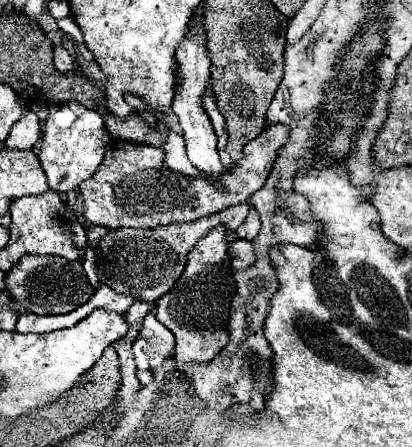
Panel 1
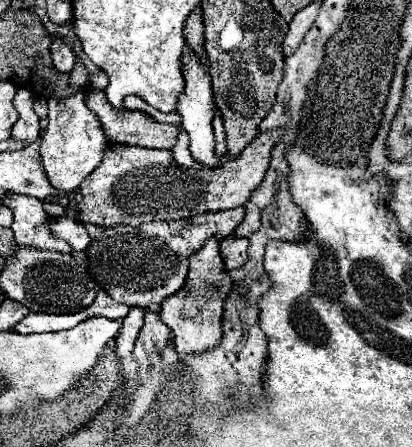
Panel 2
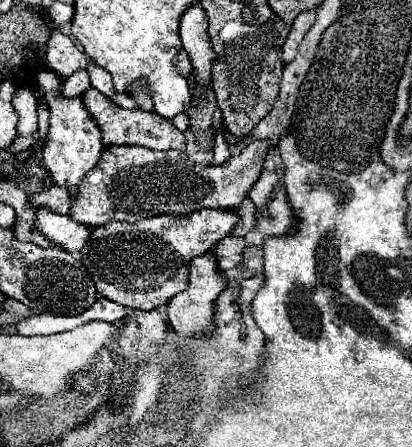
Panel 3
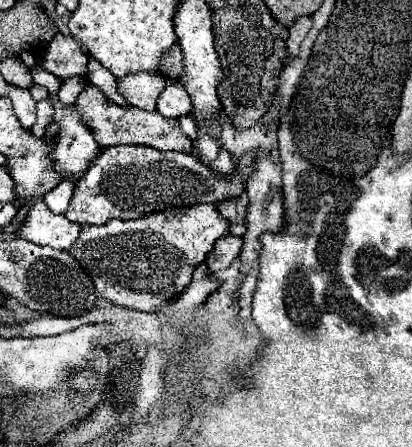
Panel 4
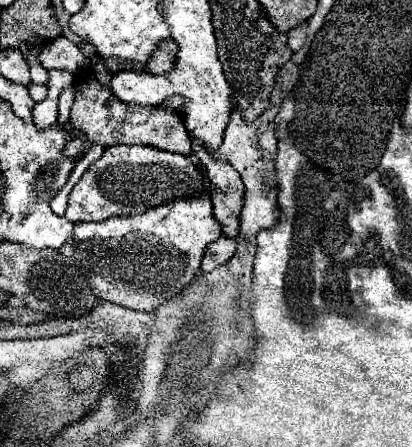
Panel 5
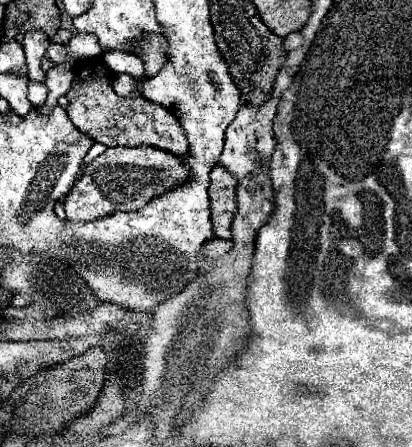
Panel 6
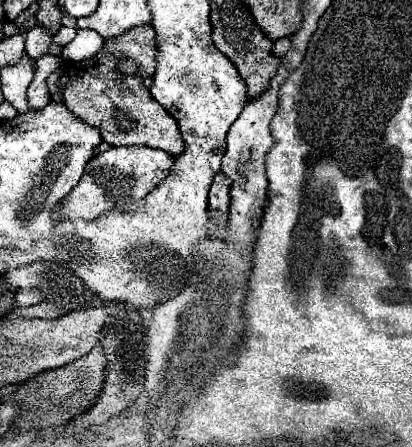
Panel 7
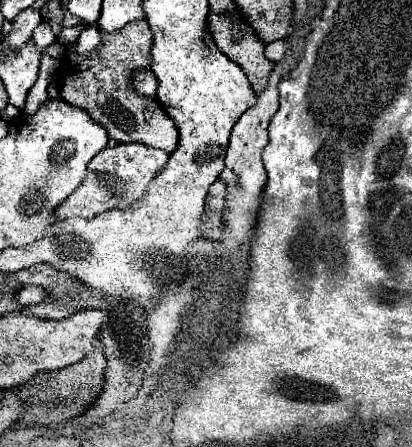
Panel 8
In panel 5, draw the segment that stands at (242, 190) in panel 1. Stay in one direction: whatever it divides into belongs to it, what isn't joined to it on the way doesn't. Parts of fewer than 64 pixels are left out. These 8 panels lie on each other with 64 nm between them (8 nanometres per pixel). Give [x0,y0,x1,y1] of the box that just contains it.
[66,146,210,222]

